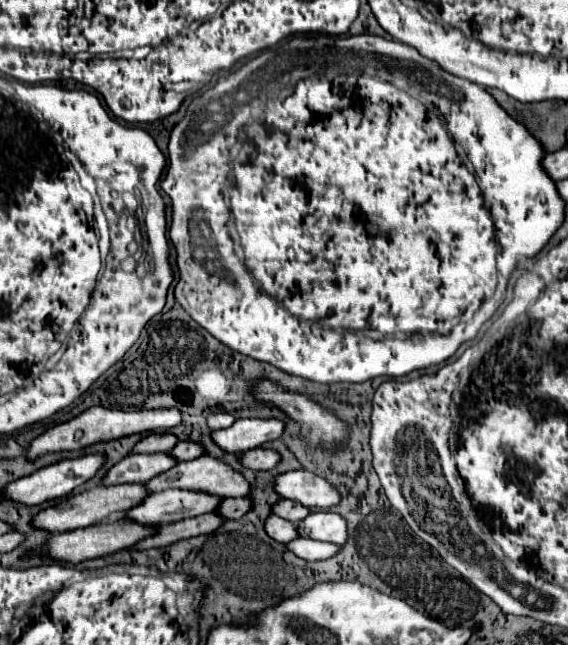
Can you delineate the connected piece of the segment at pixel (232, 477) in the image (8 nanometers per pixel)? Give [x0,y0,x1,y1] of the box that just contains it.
[146,454,252,498]

